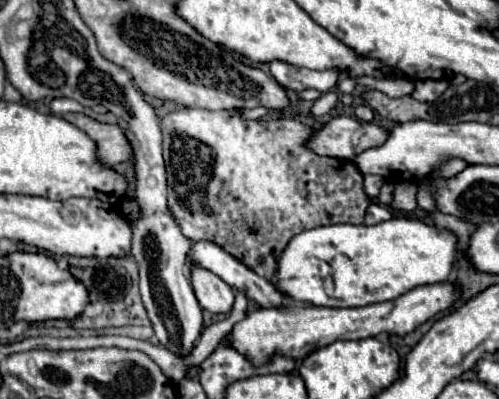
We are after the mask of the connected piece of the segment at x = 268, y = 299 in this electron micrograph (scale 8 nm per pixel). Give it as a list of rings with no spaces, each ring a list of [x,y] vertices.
[[[197,241],[197,243],[193,243],[193,247],[191,247],[187,259],[189,259],[191,265],[203,267],[203,269],[207,269],[207,271],[219,275],[219,279],[223,279],[233,291],[247,295],[247,299],[251,299],[255,305],[259,305],[259,307],[263,307],[263,309],[271,309],[271,307],[281,307],[281,305],[283,305],[285,295],[275,287],[273,281],[255,275],[255,271],[251,271],[251,269],[245,267],[243,263],[239,263],[235,257],[231,257],[229,253],[225,253],[219,245],[211,243],[211,241]]]

